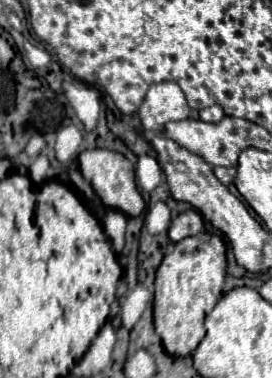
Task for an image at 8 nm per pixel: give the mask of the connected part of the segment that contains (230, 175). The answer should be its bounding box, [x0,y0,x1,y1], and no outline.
[213,167,237,185]

